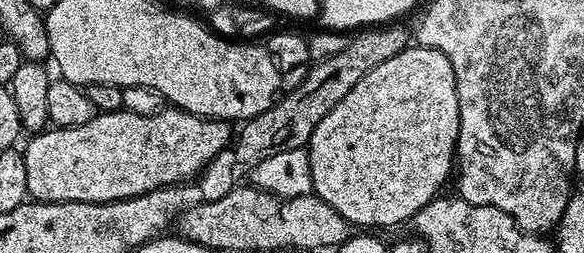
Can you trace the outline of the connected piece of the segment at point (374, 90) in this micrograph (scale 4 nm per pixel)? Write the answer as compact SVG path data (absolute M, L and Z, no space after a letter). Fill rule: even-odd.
M417 45L406 47L400 53L396 53L396 57L388 57L388 61L376 65L376 69L372 69L372 73L364 73L364 77L360 77L360 81L356 81L356 85L352 85L352 89L345 95L344 101L340 101L340 105L336 105L336 109L332 109L332 113L328 113L328 117L324 117L324 121L320 121L320 125L316 125L316 133L312 133L308 144L312 185L314 186L313 194L317 195L319 199L323 199L328 205L332 205L332 209L336 209L336 213L340 213L340 217L344 217L358 229L394 227L397 223L409 224L414 215L420 213L420 209L424 209L424 205L431 203L441 192L438 190L445 185L446 178L449 175L451 178L452 168L456 163L459 133L460 101L456 97L456 73L452 73L452 61L448 61L448 57L444 53L440 53L440 49L428 49Z

